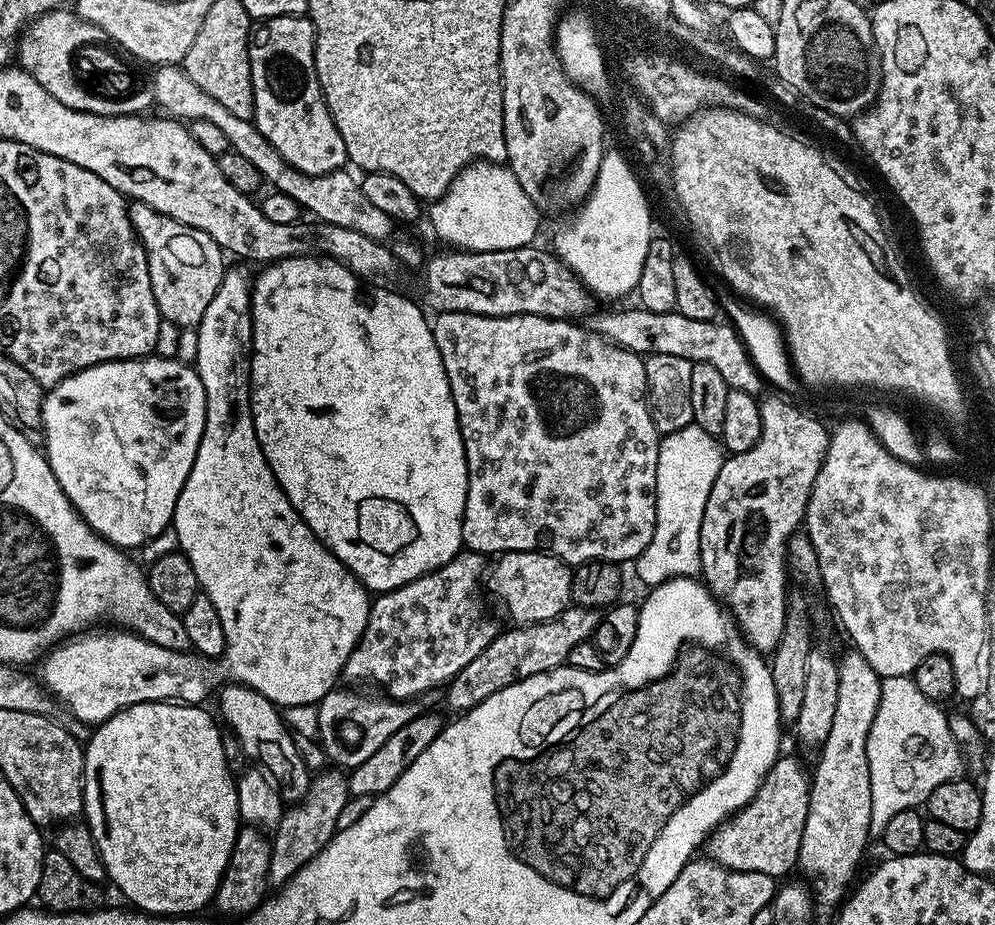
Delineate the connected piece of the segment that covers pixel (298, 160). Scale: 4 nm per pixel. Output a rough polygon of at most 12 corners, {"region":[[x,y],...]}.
{"region":[[275,16],[248,46],[252,120],[287,164],[341,171],[316,28]]}

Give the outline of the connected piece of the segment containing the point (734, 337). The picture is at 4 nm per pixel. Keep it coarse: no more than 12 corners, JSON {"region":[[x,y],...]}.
{"region":[[633,306],[586,327],[631,352],[714,366],[729,389],[766,384],[731,323]]}

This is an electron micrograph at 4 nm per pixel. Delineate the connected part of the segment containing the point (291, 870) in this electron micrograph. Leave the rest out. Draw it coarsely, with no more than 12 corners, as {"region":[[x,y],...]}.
{"region":[[315,773],[271,833],[269,885],[294,878],[336,835],[350,793]]}

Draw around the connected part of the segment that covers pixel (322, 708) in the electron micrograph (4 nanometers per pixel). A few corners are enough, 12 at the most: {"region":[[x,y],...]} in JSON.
{"region":[[337,686],[318,705],[318,744],[362,766],[421,715],[419,699]]}

